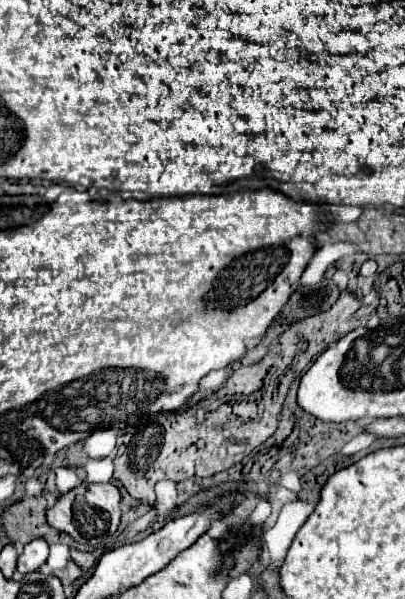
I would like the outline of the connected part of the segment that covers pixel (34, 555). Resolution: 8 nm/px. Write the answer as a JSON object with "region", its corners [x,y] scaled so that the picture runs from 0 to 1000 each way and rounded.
{"region":[[[84,900],[49,923],[44,940],[40,940],[40,953],[49,960],[84,957],[114,940],[114,930],[119,930],[119,907],[109,900]]]}

